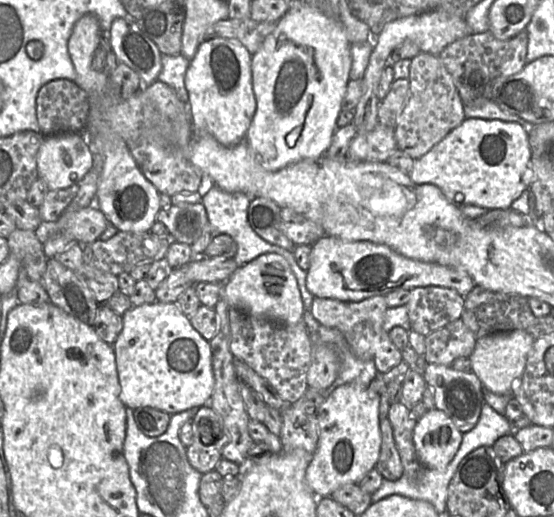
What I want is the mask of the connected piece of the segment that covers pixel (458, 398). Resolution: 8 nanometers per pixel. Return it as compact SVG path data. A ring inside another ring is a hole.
M427 363L423 371L418 371L422 374L426 383L432 387L435 399L435 408L443 411L455 424L455 426L462 432L466 433L473 429L478 422L483 405L483 385L478 377L471 372L462 372L455 370L452 366L442 364Z

